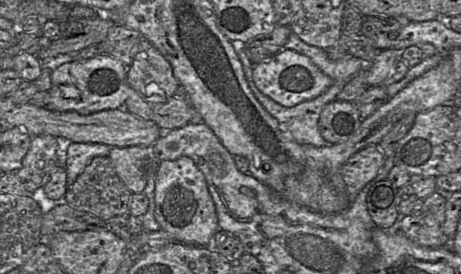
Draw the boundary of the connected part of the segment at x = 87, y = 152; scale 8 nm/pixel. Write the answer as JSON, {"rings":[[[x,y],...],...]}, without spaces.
{"rings":[[[71,142],[67,149],[66,173],[68,188],[97,156],[108,156],[112,147],[103,143]]]}

